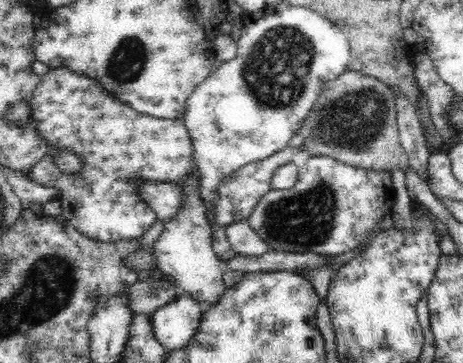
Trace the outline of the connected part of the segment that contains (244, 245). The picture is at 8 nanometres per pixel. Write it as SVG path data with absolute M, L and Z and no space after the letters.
M248 222L226 225L226 237L237 254L257 256L268 252L268 244L249 227Z

